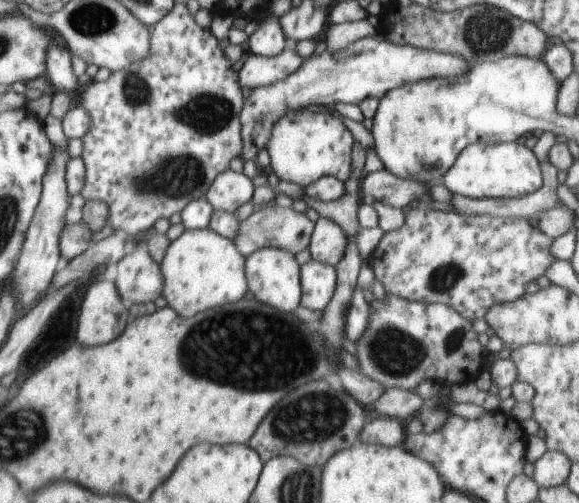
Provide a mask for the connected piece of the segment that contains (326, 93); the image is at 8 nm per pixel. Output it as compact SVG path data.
M363 37L355 40L351 44L335 52L329 52L327 48L316 56L313 55L302 61L301 66L286 76L285 79L267 86L257 86L250 91L247 100L243 103L241 114L242 121L242 141L243 141L243 160L256 160L257 154L265 148L267 138L270 137L271 129L275 122L285 114L295 112L295 110L303 110L308 105L328 106L336 103L355 104L365 100L366 98L375 98L379 100L383 98L391 89L397 88L403 84L411 82L419 82L419 80L429 80L429 78L459 78L463 74L467 74L469 66L461 56L453 54L441 54L419 47L401 45L399 43L391 43L386 38L379 39L374 37Z

